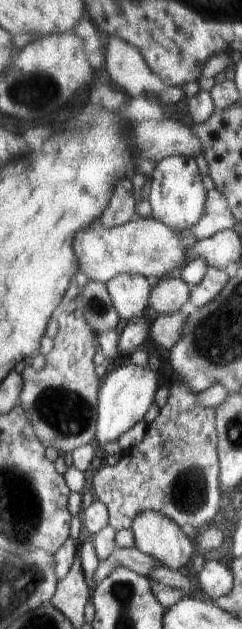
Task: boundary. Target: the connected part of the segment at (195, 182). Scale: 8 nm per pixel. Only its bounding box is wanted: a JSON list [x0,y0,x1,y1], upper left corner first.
[148,155,206,231]

